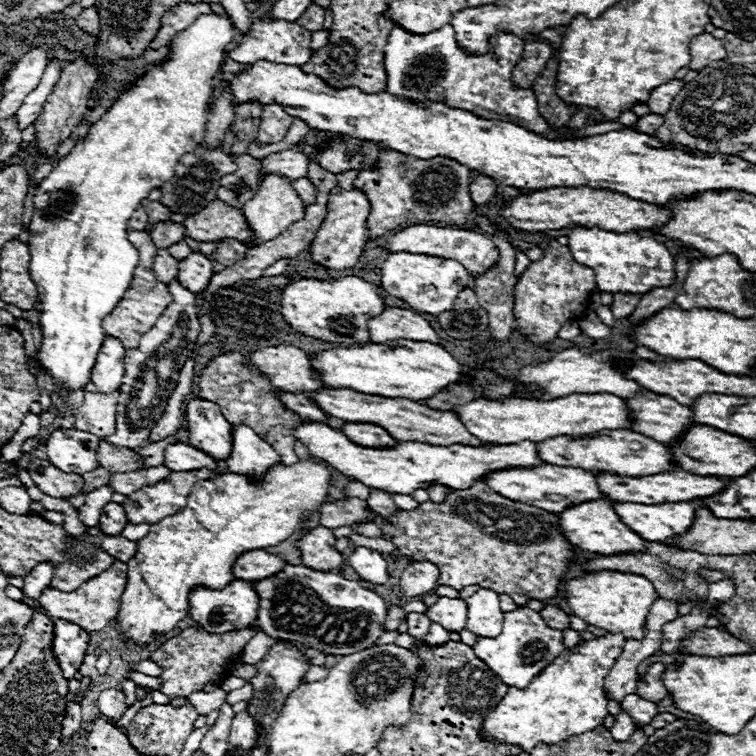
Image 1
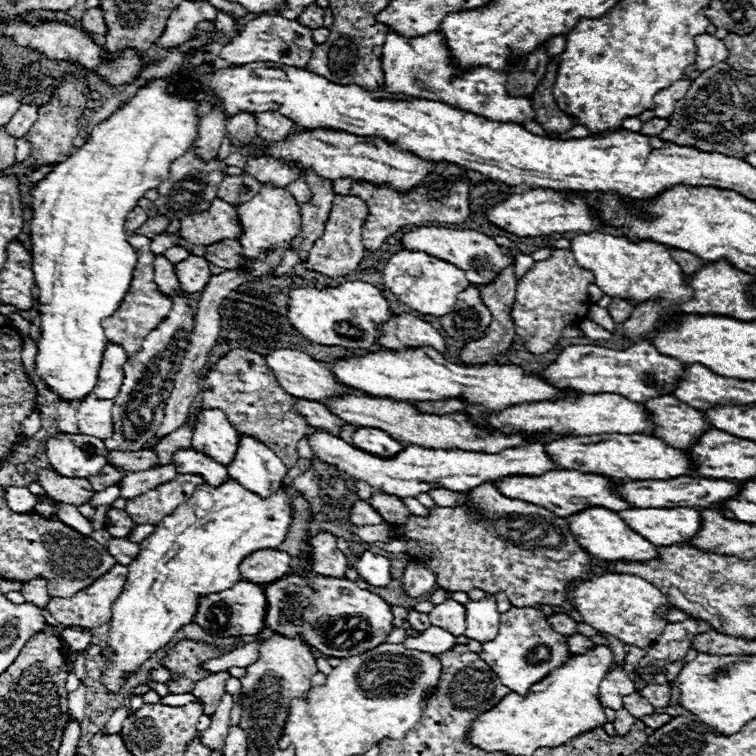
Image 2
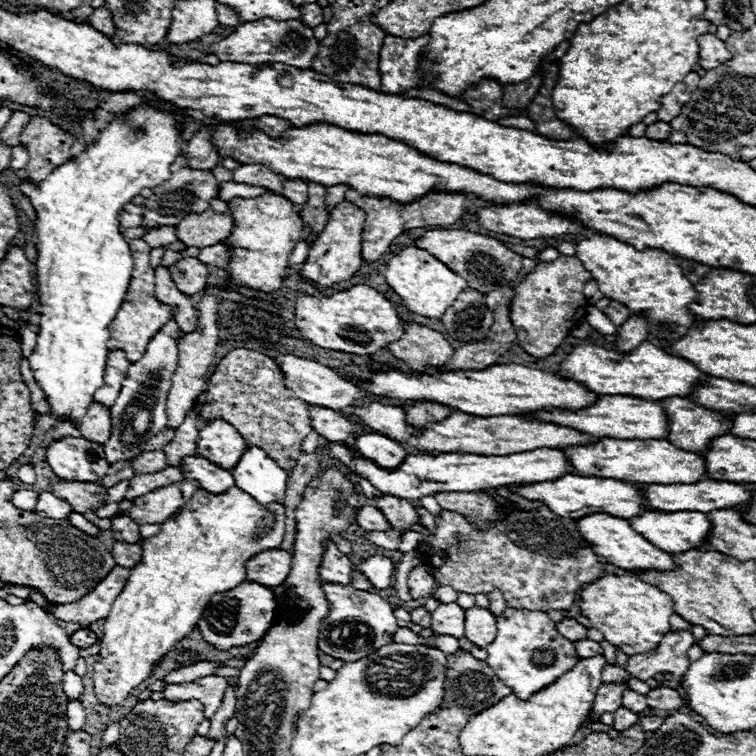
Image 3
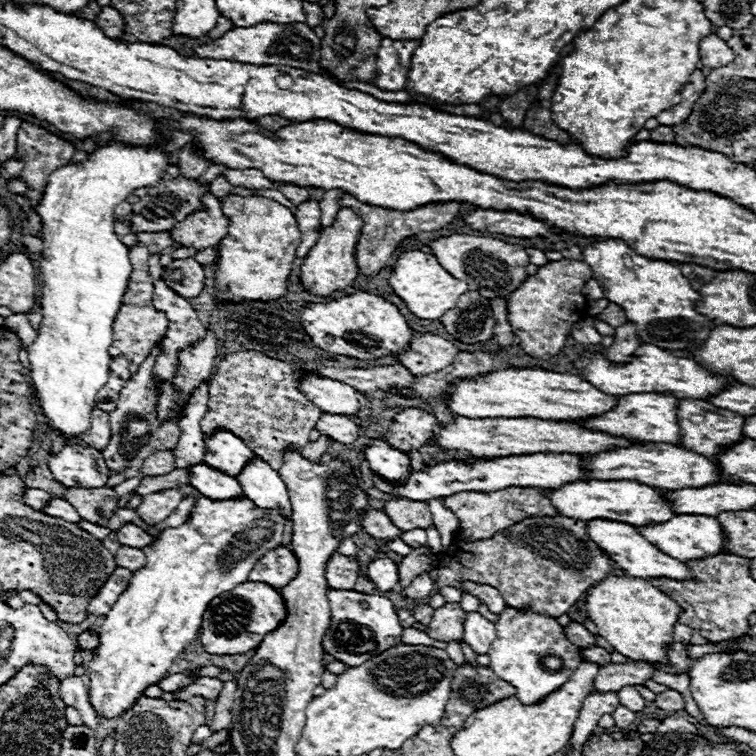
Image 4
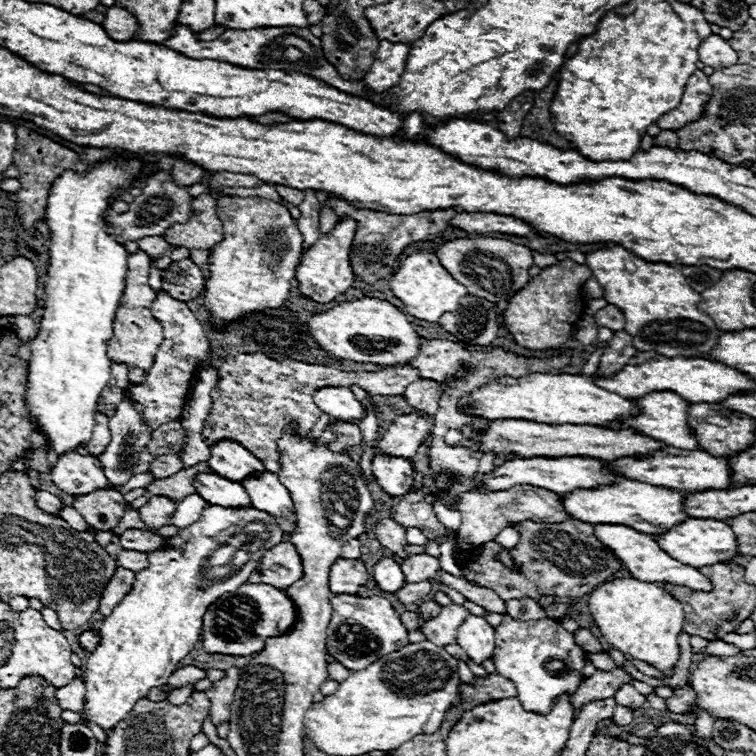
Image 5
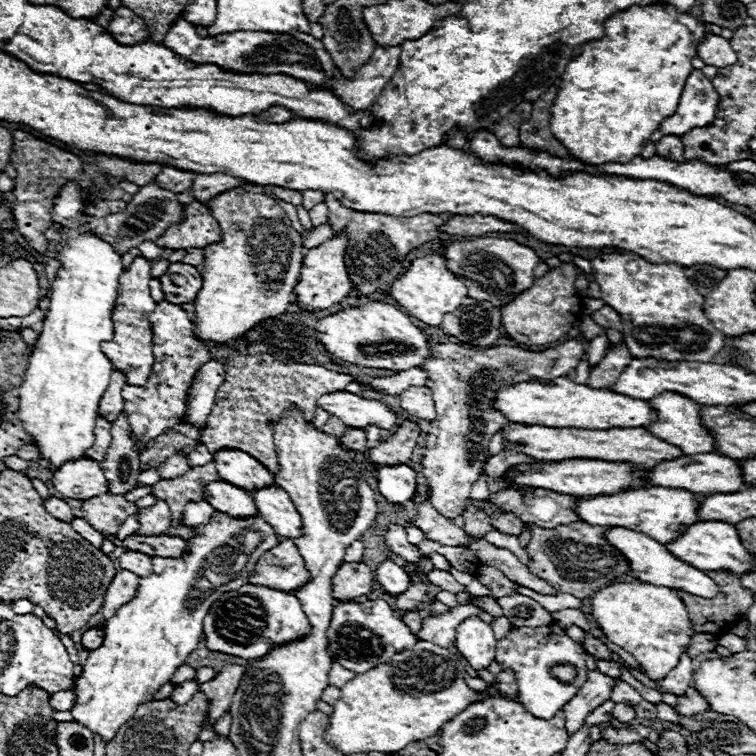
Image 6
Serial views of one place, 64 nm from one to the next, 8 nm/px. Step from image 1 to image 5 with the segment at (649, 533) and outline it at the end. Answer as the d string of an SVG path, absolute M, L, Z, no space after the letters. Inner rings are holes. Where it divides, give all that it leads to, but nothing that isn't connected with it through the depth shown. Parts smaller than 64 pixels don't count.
M688 518L672 526L666 534L654 534L652 538L656 538L656 542L660 542L660 548L668 550L672 558L680 558L680 562L688 562L688 566L696 566L696 568L712 564L712 562L724 562L724 560L738 556L734 532L722 520Z

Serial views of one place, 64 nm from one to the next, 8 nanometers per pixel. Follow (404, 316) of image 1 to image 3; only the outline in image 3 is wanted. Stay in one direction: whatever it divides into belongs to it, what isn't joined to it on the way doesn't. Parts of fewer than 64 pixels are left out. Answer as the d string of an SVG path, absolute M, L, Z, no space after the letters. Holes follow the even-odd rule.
M404 322L402 328L404 334L398 342L388 344L388 350L398 360L406 362L408 368L420 370L420 366L444 366L454 354L440 332L416 322Z

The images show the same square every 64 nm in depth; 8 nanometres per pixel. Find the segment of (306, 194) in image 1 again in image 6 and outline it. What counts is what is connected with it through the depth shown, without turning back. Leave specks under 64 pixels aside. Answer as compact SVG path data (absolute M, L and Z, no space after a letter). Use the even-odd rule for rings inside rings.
M272 186L272 192L278 198L282 198L284 202L288 202L288 204L294 204L294 206L302 204L302 192L298 192L298 190L288 190L288 188L282 188L282 186Z

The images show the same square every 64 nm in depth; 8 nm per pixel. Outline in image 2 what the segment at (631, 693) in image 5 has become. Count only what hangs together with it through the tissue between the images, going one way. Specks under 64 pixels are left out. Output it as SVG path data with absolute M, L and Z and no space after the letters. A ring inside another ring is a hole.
M638 692L624 696L624 708L626 708L634 718L638 718L638 720L644 718L644 716L654 714L654 706L652 706L646 698L642 698Z

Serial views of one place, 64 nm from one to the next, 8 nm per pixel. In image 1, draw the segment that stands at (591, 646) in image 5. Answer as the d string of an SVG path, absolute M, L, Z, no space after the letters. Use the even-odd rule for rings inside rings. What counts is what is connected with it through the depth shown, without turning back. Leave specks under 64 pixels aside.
M546 604L546 606L540 610L540 616L544 618L544 622L548 622L548 626L552 626L552 628L556 628L556 630L564 630L564 628L570 626L566 612L562 612L562 610L556 608L556 606Z

